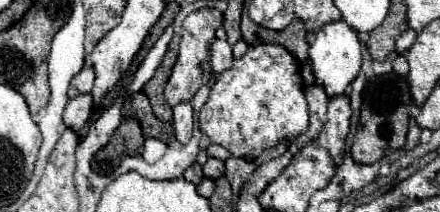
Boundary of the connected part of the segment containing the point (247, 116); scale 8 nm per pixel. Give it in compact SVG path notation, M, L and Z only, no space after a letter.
M260 43L250 47L242 57L234 59L232 69L218 75L210 99L200 111L200 129L212 143L222 145L234 157L258 157L264 149L276 147L280 141L296 139L309 124L308 105L304 97L304 81L300 75L300 61L284 47Z

